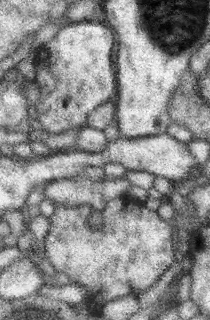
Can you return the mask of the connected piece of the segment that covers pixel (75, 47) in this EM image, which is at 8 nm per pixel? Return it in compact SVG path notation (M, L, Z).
M91 19L62 26L60 32L40 50L36 82L40 87L41 102L36 108L38 118L47 132L62 134L78 126L80 128L88 126L90 116L114 98L114 94L118 92L118 74L114 68L116 37L113 27Z

